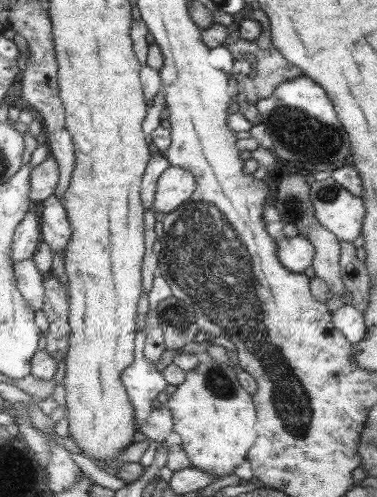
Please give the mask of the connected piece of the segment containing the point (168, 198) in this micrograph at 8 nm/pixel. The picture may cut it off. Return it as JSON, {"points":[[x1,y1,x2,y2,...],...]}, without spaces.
{"points":[[169,165,157,179,152,209,167,215,185,202,195,190,196,180,192,173]]}

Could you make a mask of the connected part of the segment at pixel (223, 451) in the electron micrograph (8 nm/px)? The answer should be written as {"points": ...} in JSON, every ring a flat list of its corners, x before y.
{"points":[[207,357,200,358,197,366,185,373,183,382,176,386,166,404,173,418,172,431,179,434,181,448,187,454,190,466,211,476,223,477,232,474,233,468,246,459,248,449,255,442,253,422,256,408,253,405,247,390,237,384,235,370,231,366,219,364]]}

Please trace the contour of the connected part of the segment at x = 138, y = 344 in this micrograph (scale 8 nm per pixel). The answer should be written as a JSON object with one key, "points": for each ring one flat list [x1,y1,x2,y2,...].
{"points":[[144,330,137,331,135,340,135,356,133,363,120,375,125,392,133,405,133,425,135,431,141,429,147,413,150,411,150,402,165,389,167,381,163,373,155,369,155,365,144,357]]}

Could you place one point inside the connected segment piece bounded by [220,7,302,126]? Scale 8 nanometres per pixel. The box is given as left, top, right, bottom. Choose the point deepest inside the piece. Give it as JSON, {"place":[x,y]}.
{"place":[256,82]}

